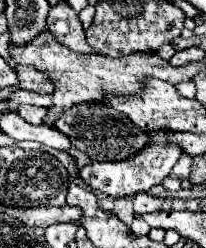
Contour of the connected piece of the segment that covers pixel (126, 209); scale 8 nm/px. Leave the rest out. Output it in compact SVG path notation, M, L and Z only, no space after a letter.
M103 196L99 202L101 202L101 208L115 212L115 216L119 216L125 224L133 222L133 218L135 218L133 198L111 198L111 196Z

